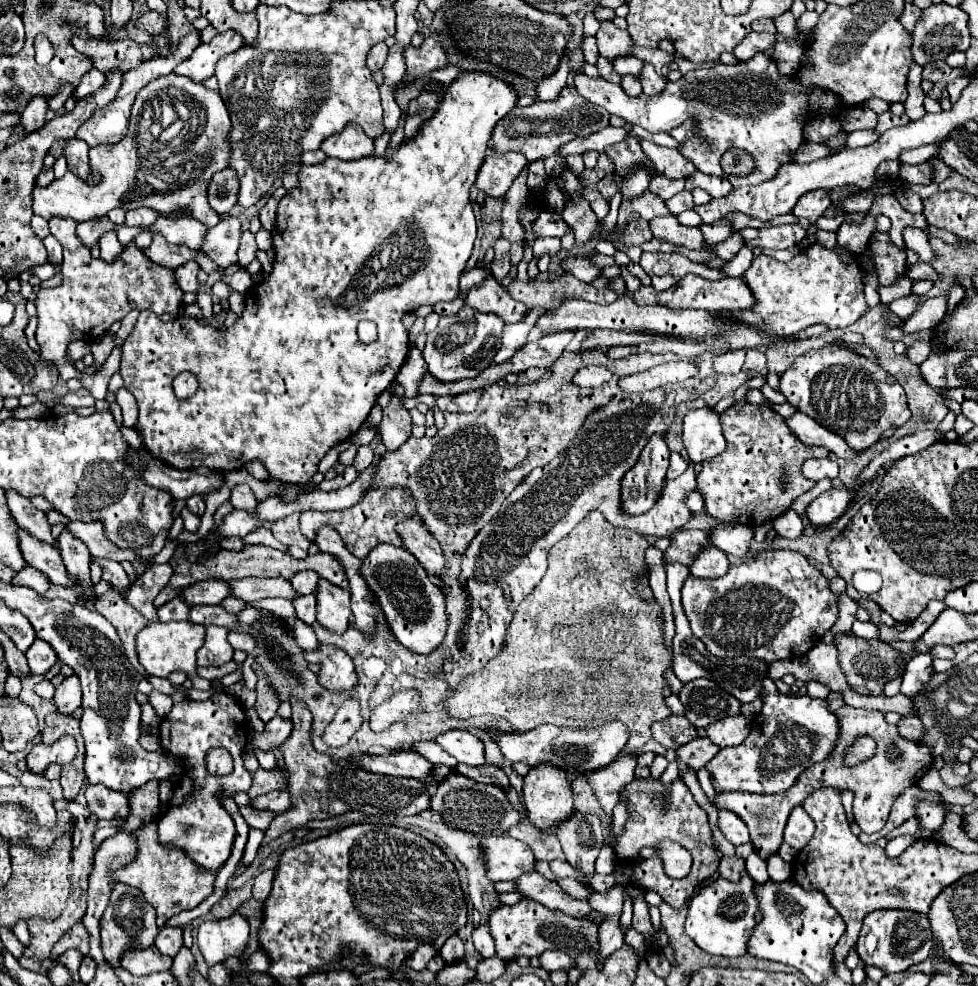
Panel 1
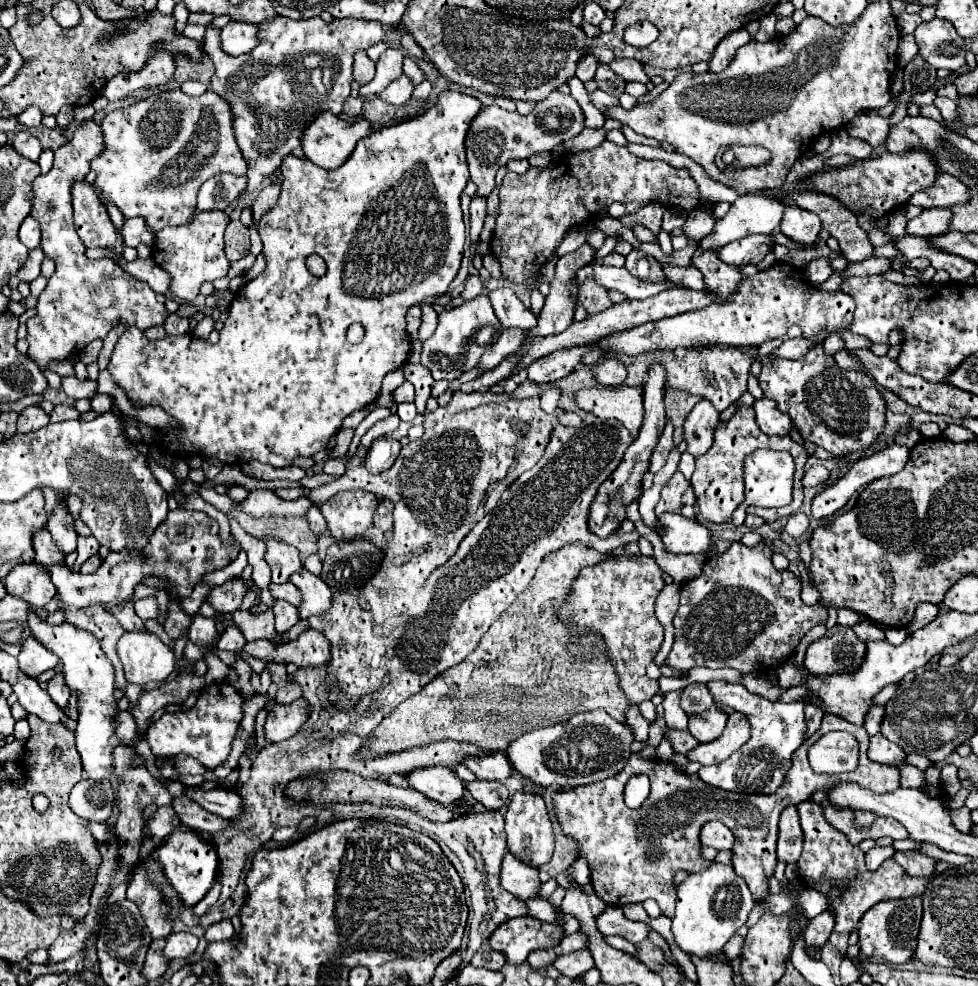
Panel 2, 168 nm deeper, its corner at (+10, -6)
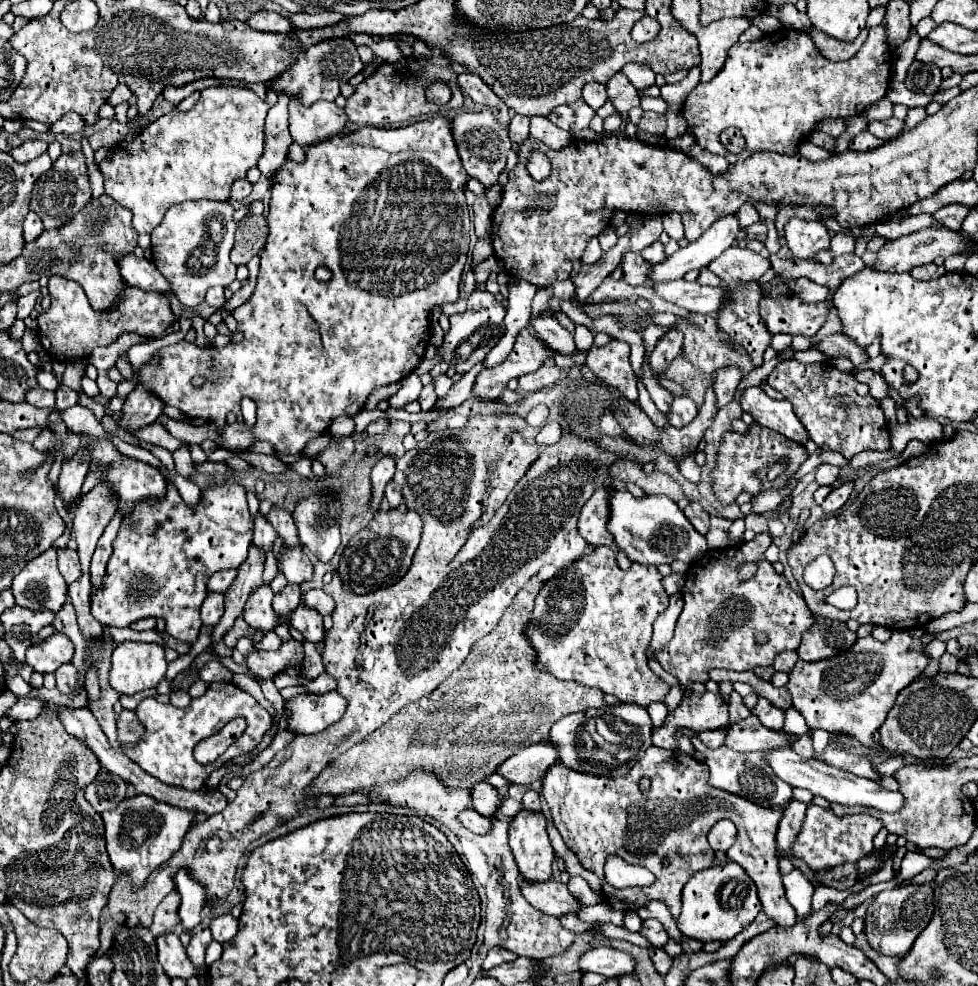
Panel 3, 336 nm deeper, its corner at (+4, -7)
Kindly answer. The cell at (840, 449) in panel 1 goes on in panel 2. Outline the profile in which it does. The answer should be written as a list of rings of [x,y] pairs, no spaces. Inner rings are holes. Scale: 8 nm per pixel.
[[[762,398],[762,400],[756,400],[754,402],[754,410],[756,410],[756,422],[760,426],[760,430],[768,436],[788,436],[790,430],[794,428],[792,420],[788,414],[780,412],[774,408],[776,402],[768,400],[768,398]]]

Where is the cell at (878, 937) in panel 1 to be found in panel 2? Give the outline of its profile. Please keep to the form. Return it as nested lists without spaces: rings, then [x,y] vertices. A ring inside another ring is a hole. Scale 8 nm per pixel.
[[[886,900],[884,904],[876,904],[876,908],[870,908],[858,928],[860,936],[860,952],[864,958],[874,958],[884,964],[904,964],[914,956],[918,930],[922,920],[922,902],[916,900]]]

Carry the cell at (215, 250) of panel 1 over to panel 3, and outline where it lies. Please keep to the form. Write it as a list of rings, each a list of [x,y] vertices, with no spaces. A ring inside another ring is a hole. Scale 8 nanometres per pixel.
[[[186,201],[166,211],[162,223],[152,231],[152,261],[174,285],[174,295],[182,305],[196,307],[210,287],[228,287],[236,279],[236,265],[230,261],[234,231],[234,207],[230,203]]]

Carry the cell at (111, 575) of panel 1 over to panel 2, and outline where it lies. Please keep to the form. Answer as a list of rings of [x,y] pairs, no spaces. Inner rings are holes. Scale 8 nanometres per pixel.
[[[128,600],[124,604],[112,604],[108,606],[108,610],[112,612],[112,616],[122,624],[124,630],[144,630],[144,620],[140,620],[134,612],[134,604]]]

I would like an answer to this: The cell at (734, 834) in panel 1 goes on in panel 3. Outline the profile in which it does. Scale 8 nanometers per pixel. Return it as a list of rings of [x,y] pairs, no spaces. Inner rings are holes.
[[[728,819],[718,821],[708,833],[708,841],[710,841],[714,851],[728,851],[734,845],[734,841],[736,841],[736,827],[734,827],[734,823],[728,821]]]

